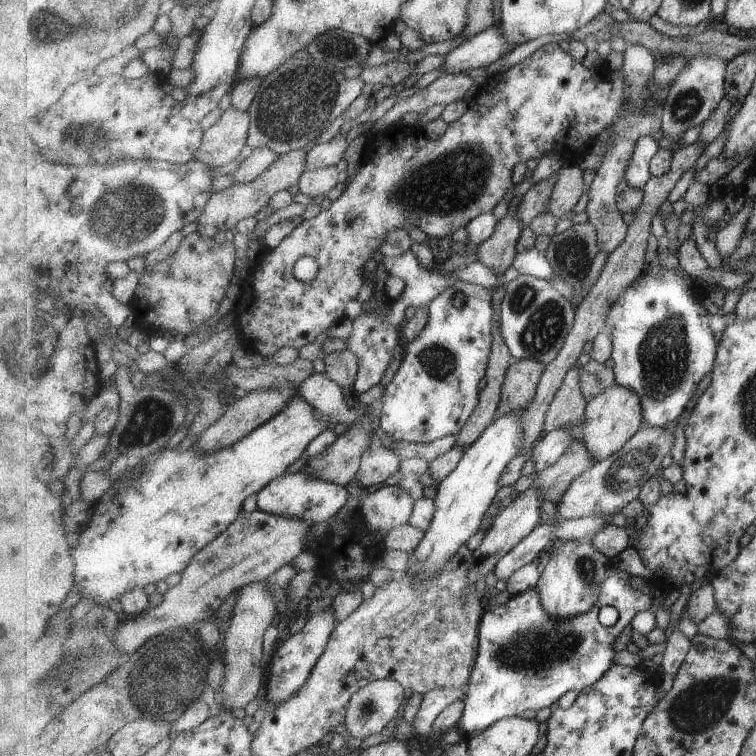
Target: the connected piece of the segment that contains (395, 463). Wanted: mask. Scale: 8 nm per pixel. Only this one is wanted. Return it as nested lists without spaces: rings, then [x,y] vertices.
[[[382,445],[369,447],[362,456],[362,464],[356,480],[365,492],[372,490],[371,486],[383,484],[391,474],[399,471],[402,458],[393,449]]]

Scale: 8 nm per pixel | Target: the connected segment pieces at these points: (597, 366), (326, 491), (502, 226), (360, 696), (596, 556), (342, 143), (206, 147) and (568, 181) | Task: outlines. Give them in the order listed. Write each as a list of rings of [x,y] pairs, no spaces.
[[[589,360],[582,369],[582,378],[579,382],[581,382],[581,392],[587,402],[597,398],[599,394],[603,394],[607,388],[611,388],[616,383],[614,369],[605,364]]]
[[[302,470],[289,474],[285,472],[272,480],[261,492],[256,494],[261,511],[284,517],[305,520],[309,524],[321,524],[331,520],[349,502],[349,492],[344,486],[313,478]]]
[[[517,215],[505,216],[498,222],[493,236],[478,247],[477,261],[493,268],[497,276],[503,276],[519,254],[517,244],[523,229]]]
[[[396,680],[370,682],[351,698],[344,722],[346,730],[361,741],[383,732],[397,718],[405,696],[405,687]]]
[[[570,540],[560,545],[554,543],[551,562],[544,568],[535,586],[543,608],[546,608],[556,621],[591,612],[591,608],[595,608],[595,604],[599,602],[603,582],[607,580],[609,560],[610,558],[599,552],[591,542]]]
[[[341,132],[328,142],[311,146],[311,149],[307,152],[307,170],[336,166],[345,158],[349,144],[347,136]]]
[[[231,106],[222,113],[214,125],[204,131],[203,140],[195,159],[211,168],[227,166],[239,159],[247,144],[249,114]]]
[[[564,166],[557,174],[557,181],[553,194],[551,194],[551,202],[549,202],[548,212],[553,214],[557,220],[561,220],[561,216],[567,212],[571,212],[583,190],[583,171],[577,166]]]

